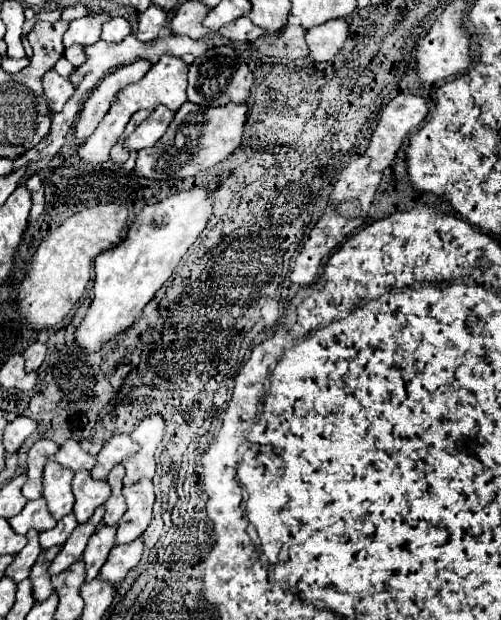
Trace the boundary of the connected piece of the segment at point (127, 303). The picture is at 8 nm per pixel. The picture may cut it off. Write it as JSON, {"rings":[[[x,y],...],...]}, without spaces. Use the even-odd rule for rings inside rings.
{"rings":[[[181,191],[155,205],[145,207],[129,227],[127,239],[95,259],[93,299],[85,319],[75,329],[75,345],[87,353],[97,353],[113,337],[127,331],[141,315],[143,307],[171,277],[179,259],[195,243],[207,225],[213,197],[207,191]]]}

